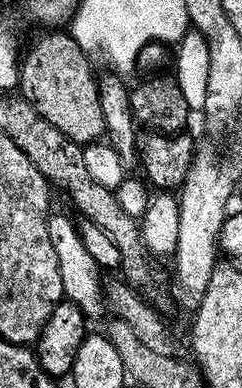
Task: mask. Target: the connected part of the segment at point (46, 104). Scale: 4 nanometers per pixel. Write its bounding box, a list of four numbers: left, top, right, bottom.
[19,35,106,147]

